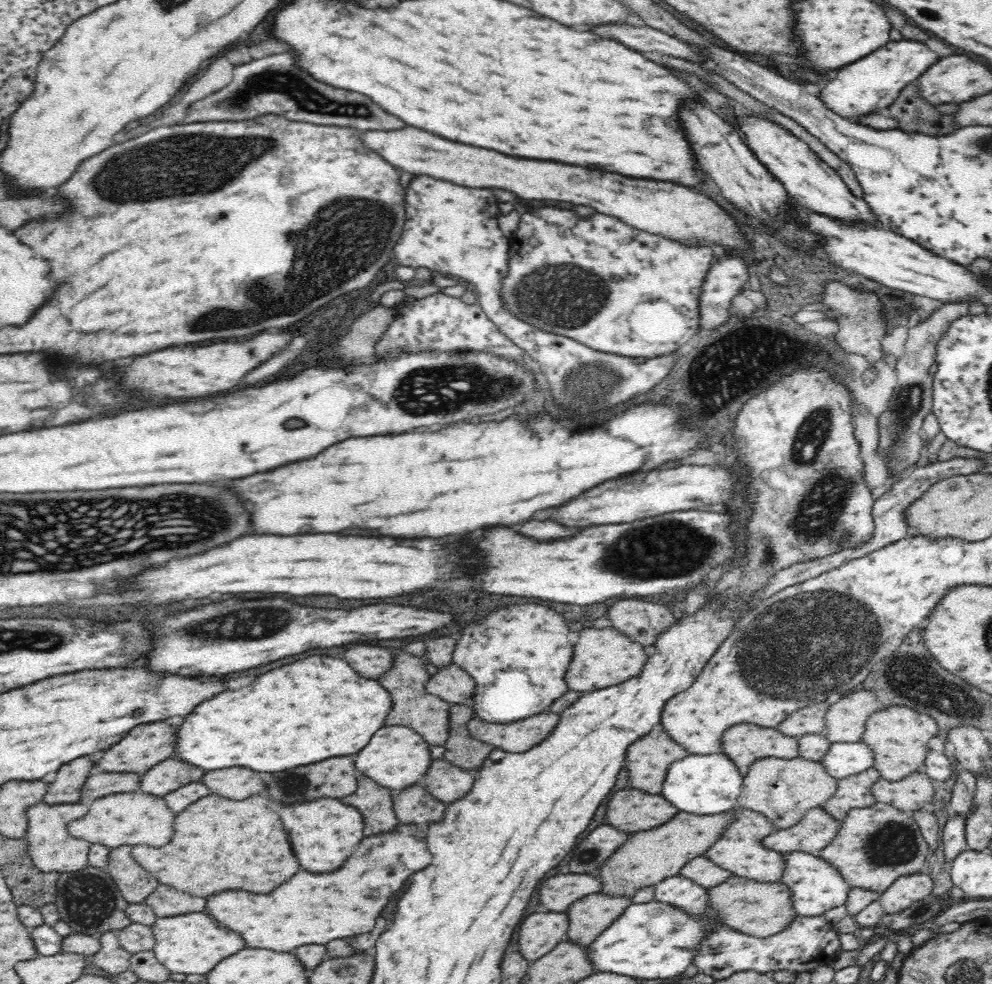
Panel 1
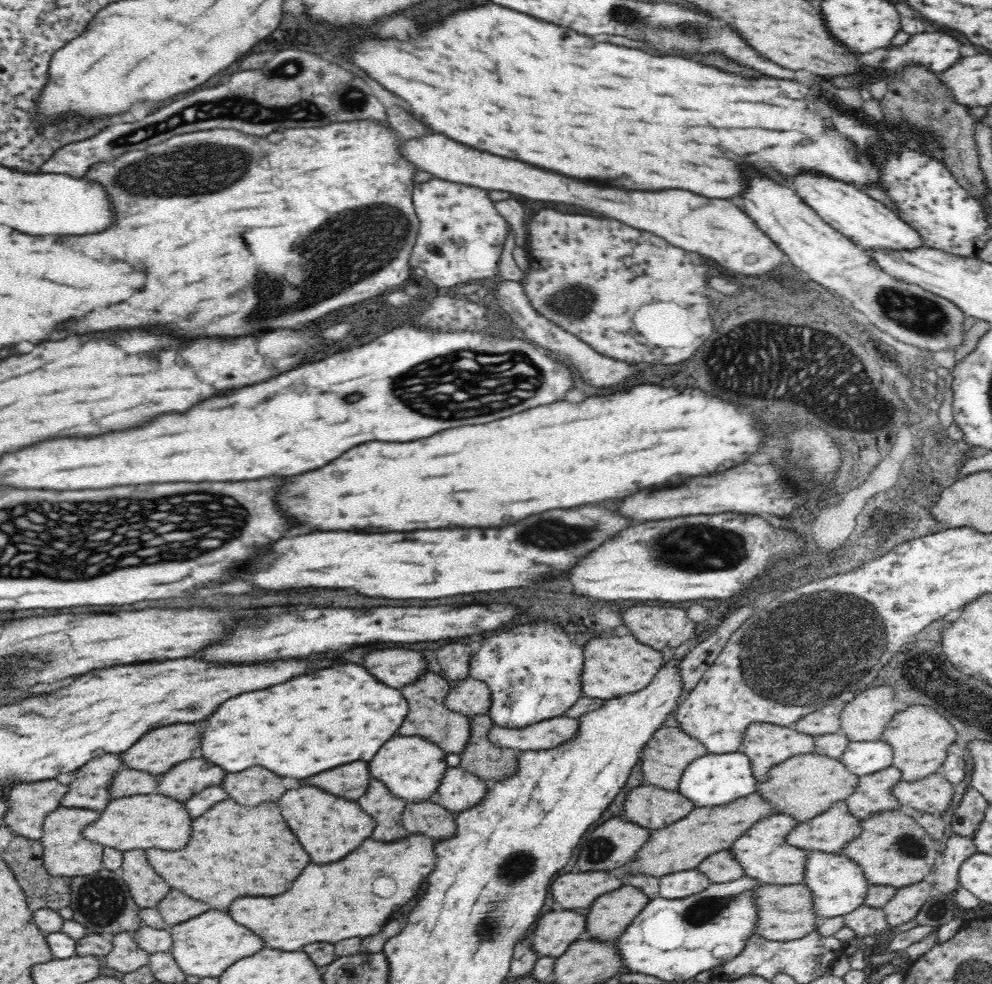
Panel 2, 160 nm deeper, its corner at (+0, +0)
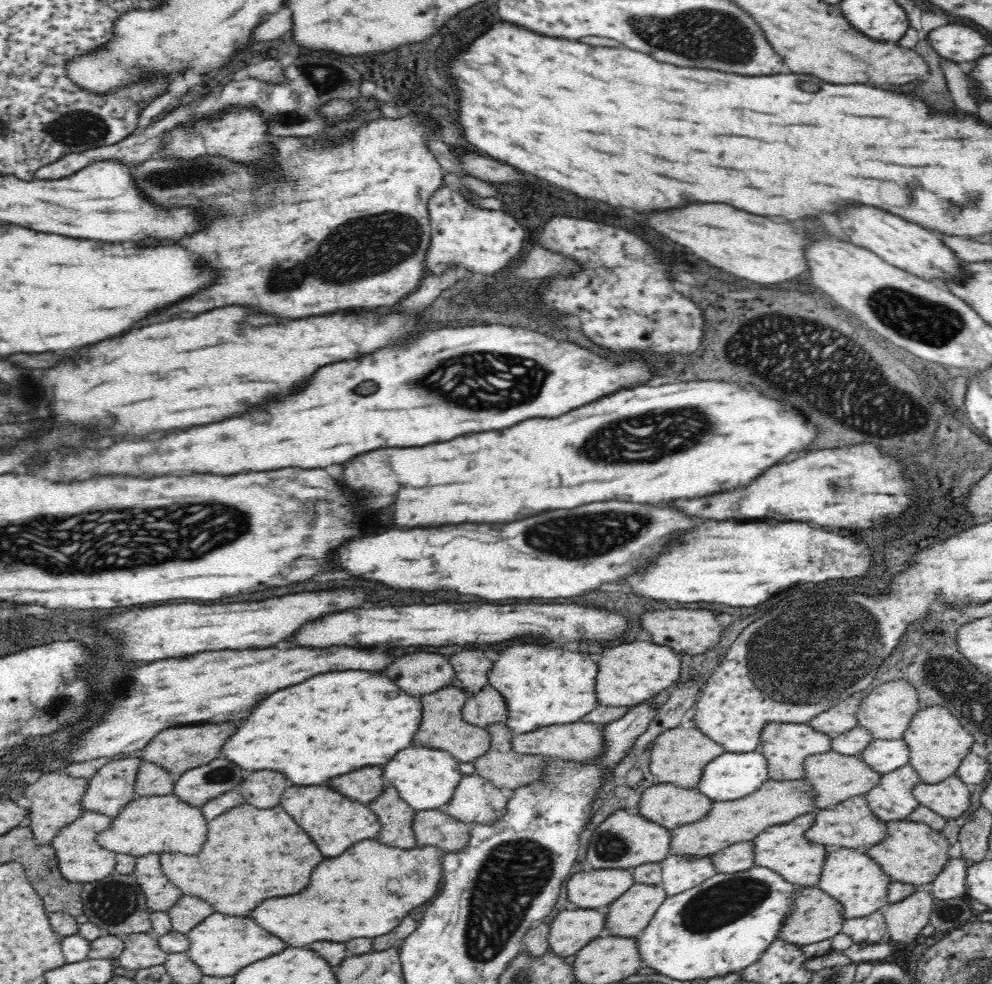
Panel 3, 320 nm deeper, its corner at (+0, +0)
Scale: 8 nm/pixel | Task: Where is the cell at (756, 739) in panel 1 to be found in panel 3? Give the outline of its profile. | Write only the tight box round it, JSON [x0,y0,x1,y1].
[758,723,832,781]

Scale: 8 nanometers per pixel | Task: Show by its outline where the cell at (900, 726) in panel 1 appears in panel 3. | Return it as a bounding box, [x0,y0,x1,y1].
[903,706,975,784]

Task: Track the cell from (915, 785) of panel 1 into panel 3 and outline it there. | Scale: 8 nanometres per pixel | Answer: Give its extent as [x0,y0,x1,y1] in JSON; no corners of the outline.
[913,776,972,819]

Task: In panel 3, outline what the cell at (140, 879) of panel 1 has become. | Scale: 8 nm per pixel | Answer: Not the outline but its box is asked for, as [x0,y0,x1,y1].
[134,853,184,912]

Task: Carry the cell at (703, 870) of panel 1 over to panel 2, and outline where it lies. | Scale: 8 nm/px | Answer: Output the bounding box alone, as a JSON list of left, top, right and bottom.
[697,849,745,884]

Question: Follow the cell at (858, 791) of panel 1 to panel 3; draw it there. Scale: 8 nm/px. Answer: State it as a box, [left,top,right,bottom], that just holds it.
[865,765,922,821]

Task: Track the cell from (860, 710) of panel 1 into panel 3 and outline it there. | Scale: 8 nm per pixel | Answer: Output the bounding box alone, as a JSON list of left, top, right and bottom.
[856,680,924,739]

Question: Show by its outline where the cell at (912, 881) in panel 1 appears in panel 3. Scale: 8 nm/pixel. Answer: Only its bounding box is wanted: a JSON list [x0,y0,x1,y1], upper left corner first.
[880,891,933,948]

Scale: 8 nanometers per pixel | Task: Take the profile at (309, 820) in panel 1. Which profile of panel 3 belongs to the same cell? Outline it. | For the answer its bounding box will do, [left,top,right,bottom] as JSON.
[280,786,381,856]

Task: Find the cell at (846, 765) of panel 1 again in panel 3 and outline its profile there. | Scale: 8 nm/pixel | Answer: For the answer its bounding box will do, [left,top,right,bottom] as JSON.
[861,739,910,775]

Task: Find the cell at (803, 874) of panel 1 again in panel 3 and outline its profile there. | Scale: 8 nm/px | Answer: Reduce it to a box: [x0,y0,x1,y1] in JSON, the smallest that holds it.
[816,849,892,919]

